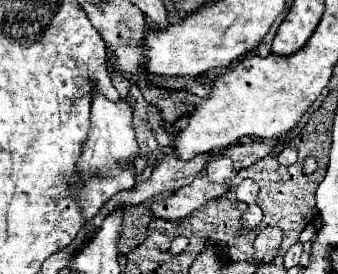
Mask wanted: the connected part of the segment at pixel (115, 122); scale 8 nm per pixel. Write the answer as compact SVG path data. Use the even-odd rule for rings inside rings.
M96 94L90 112L90 122L92 128L88 132L86 146L82 148L82 156L78 160L78 172L82 174L82 188L76 192L84 220L92 220L114 194L130 190L134 186L134 172L120 168L120 164L130 162L130 158L138 154L138 144L132 130L132 114L126 102L114 104L104 96Z

